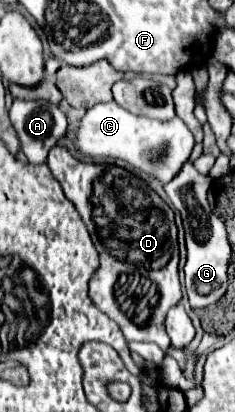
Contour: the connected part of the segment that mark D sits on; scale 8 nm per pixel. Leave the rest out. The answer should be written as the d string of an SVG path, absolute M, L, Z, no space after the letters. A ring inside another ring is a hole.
M54 147L46 165L62 185L66 199L80 213L100 255L100 267L90 279L92 303L120 325L128 341L152 341L158 347L168 349L170 339L164 329L164 317L168 309L182 299L178 281L178 239L174 211L134 175L118 169L110 173L110 169L104 165L82 163L74 159L64 147ZM120 177L126 177L126 183L122 181L118 185L114 181ZM124 187L136 189L132 195L118 197Z

